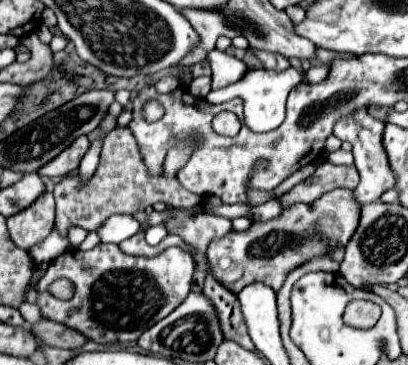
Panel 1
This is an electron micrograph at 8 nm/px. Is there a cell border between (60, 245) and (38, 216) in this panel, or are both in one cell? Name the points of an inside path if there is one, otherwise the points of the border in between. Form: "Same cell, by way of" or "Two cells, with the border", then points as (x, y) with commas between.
Two cells, with the border (29, 253), (31, 251), (31, 248), (34, 248), (37, 244), (41, 244), (43, 240), (46, 240), (49, 237), (49, 234), (54, 229)

